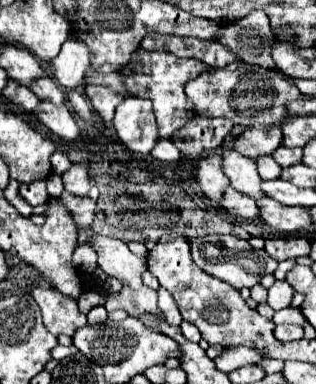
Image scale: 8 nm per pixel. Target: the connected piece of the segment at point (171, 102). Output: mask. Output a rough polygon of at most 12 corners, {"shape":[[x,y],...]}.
{"shape":[[134,51],[126,89],[154,103],[160,137],[194,117],[184,83],[198,59]]}

